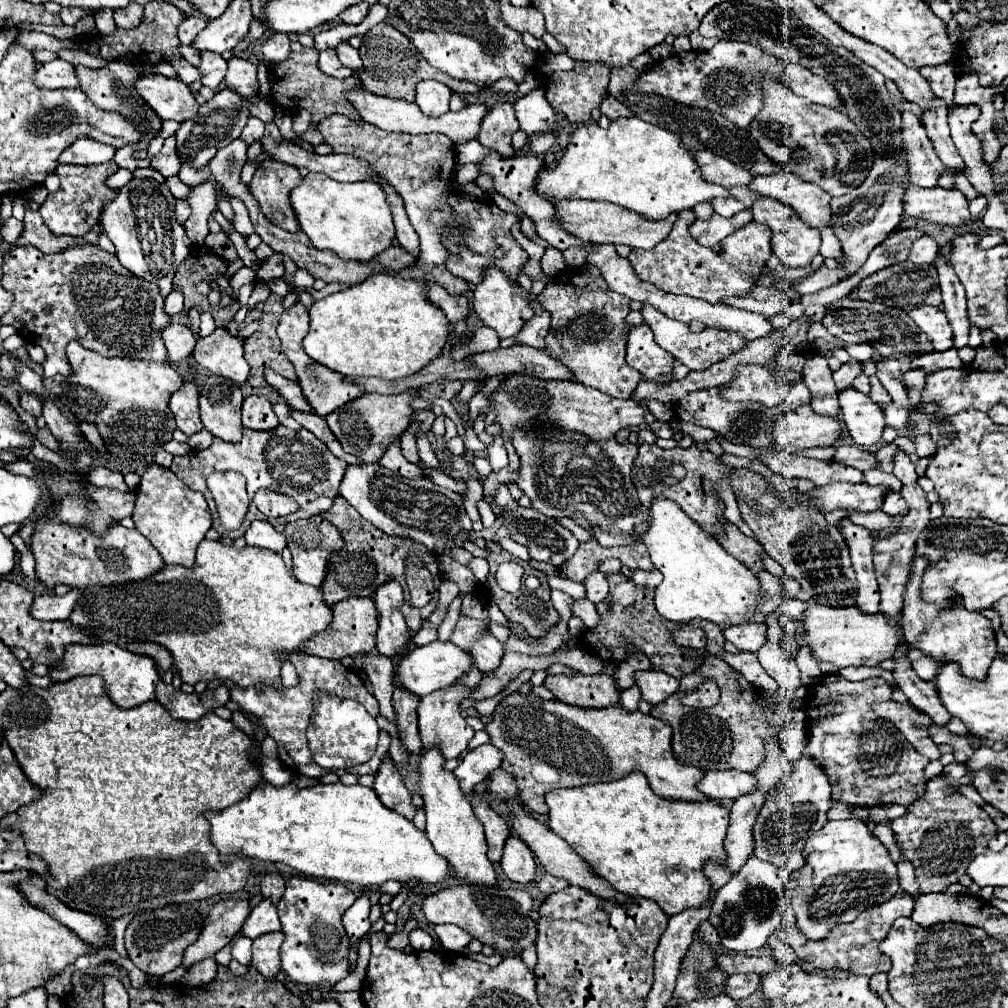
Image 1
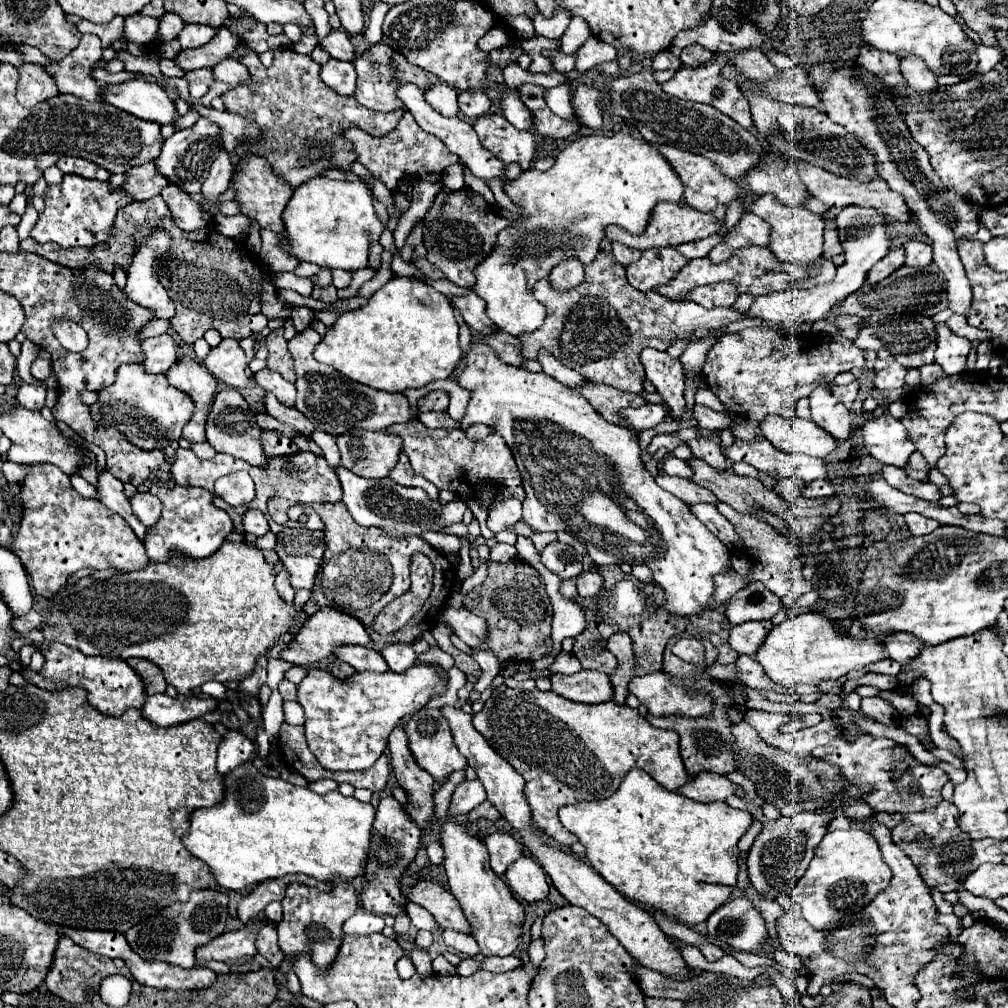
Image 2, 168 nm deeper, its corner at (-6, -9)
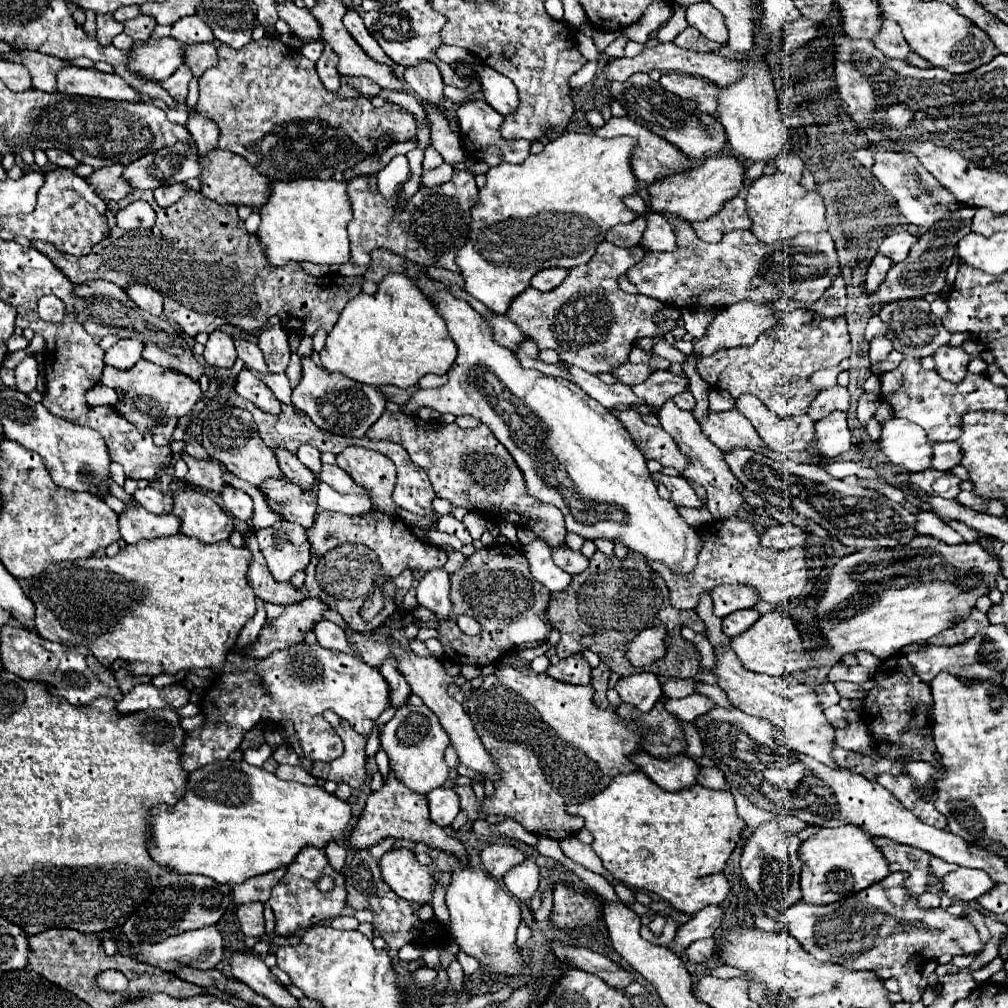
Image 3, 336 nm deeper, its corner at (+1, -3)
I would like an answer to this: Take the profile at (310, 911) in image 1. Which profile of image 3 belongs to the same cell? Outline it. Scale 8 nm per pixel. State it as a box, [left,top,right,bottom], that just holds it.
[269,850,347,936]

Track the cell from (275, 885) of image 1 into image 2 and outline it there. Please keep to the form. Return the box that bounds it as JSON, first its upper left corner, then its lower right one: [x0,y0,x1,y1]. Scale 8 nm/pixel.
[264,902,282,922]

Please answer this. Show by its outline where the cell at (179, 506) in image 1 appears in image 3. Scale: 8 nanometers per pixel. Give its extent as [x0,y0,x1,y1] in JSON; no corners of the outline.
[173,484,233,544]

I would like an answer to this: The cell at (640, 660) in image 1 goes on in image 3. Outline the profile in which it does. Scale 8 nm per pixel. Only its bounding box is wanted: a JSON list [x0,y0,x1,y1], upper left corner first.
[591,662,611,708]

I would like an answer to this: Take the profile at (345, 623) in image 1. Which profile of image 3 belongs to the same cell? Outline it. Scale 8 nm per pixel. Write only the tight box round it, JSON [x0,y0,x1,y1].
[253,598,329,658]

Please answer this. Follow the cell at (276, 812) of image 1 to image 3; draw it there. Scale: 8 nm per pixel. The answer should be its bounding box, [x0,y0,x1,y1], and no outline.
[149,760,353,884]

